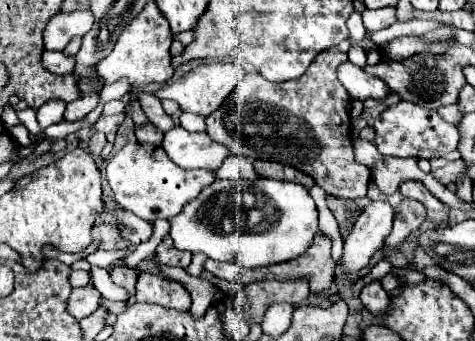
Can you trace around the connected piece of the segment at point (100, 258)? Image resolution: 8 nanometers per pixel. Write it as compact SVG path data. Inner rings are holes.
M128 246L128 248L120 250L120 252L118 252L118 250L112 250L112 252L96 250L96 252L88 254L88 256L86 256L86 260L88 260L92 266L102 266L102 268L106 268L106 266L110 266L114 260L120 260L120 258L130 256L134 250L136 250L136 246Z

